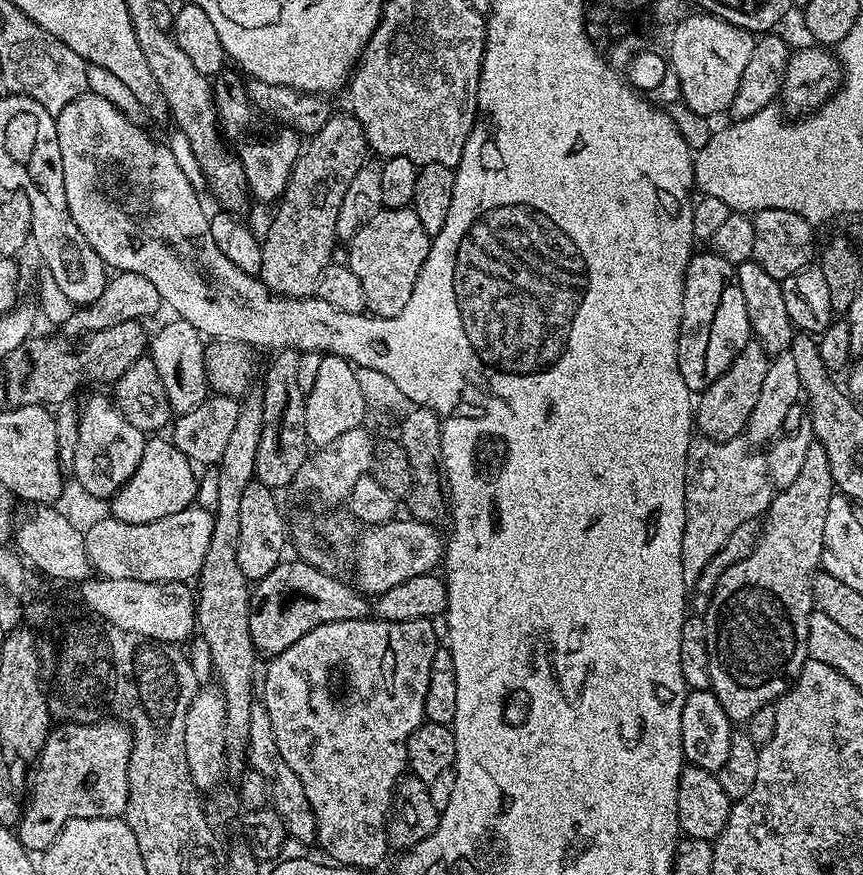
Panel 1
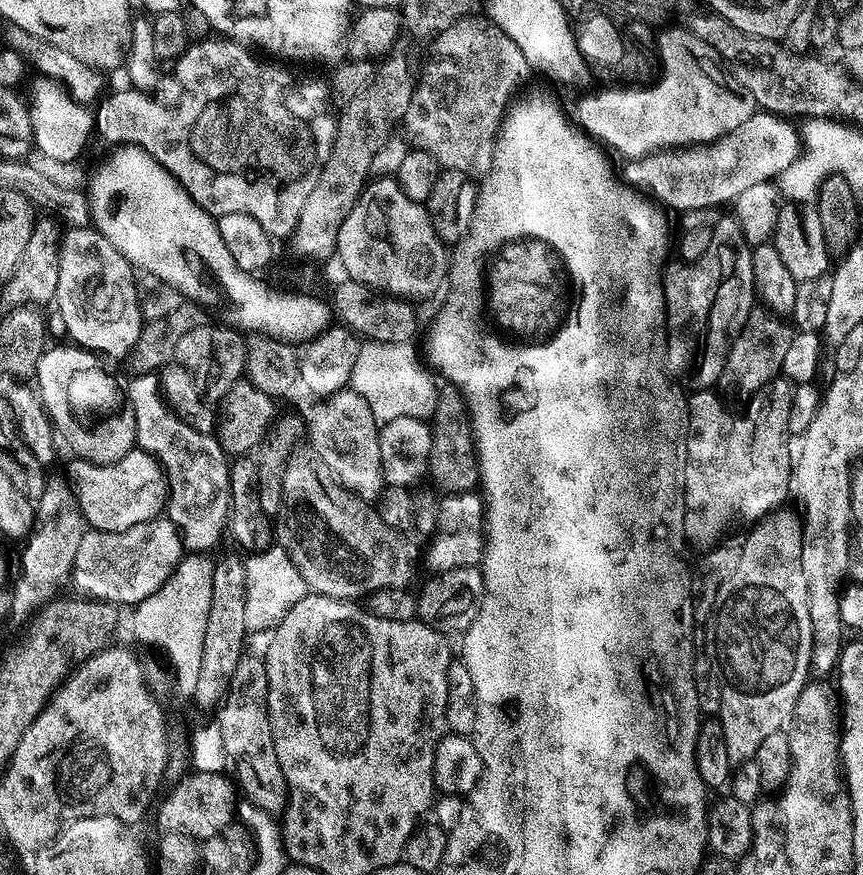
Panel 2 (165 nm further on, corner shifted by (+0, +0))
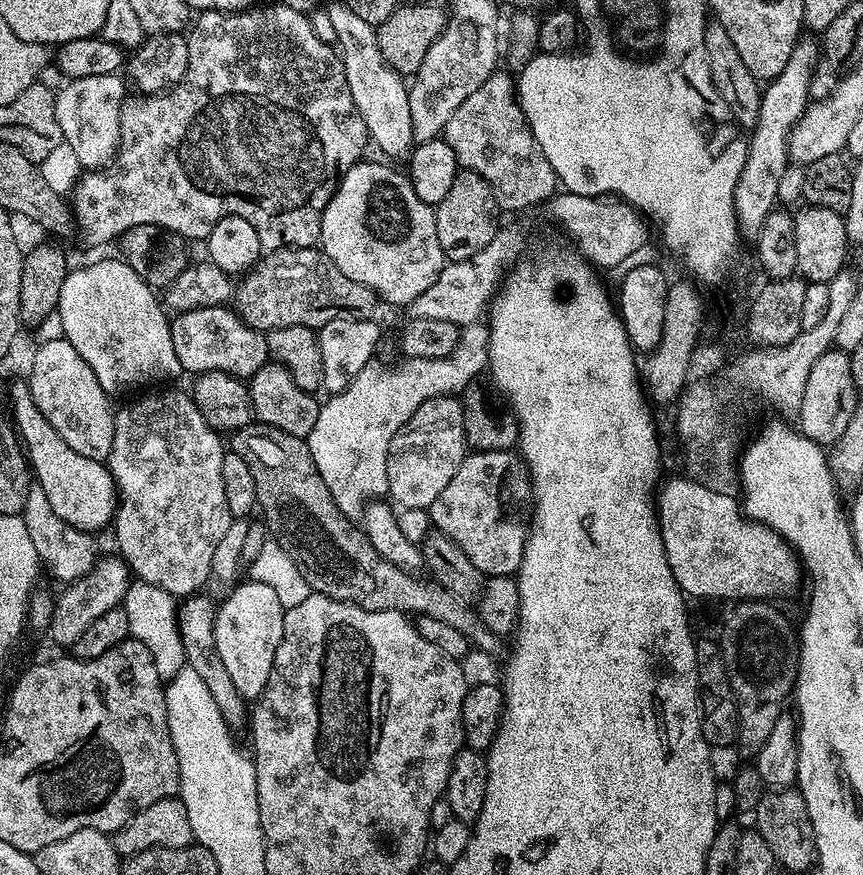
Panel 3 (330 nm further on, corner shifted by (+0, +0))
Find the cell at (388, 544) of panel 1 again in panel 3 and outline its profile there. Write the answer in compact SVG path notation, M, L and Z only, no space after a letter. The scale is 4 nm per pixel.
M473 451L465 455L462 466L458 466L458 474L450 478L446 490L438 494L430 509L431 527L456 542L485 577L515 577L522 562L524 543L528 540L525 517L523 520L512 504L504 508L504 479L507 476L509 498L527 501L530 473L527 464L515 451Z

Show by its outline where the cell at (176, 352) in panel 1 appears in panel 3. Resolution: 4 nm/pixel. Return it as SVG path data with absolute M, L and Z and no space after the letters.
M231 307L199 308L181 312L171 317L170 323L174 338L174 354L178 354L178 362L185 373L225 372L237 378L251 378L263 364L269 363L268 341L265 333L248 326Z

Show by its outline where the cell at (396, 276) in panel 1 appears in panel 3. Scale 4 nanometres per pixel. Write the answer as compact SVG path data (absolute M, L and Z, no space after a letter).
M361 162L340 177L322 214L319 247L341 272L376 292L388 304L412 304L438 278L445 266L438 246L436 210L414 194L403 171Z

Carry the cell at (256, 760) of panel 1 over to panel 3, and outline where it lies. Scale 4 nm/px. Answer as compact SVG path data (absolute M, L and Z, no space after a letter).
M204 594L189 595L178 608L181 642L185 648L187 667L198 670L198 674L202 674L202 682L206 682L210 694L214 694L214 702L218 702L218 708L222 710L228 727L239 730L243 724L245 727L250 716L250 708L244 697L238 694L234 682L230 682L230 673L226 671L226 666L222 666L222 658L218 658L218 646L214 638L216 609L217 605L211 604Z

